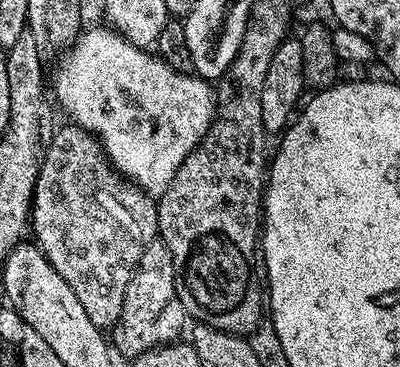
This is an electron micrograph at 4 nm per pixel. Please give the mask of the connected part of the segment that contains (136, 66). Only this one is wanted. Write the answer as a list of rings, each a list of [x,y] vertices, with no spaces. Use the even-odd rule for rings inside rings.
[[[101,24],[101,26],[96,26],[93,28],[93,30],[85,29],[83,33],[81,33],[80,37],[76,39],[75,42],[72,43],[71,46],[68,47],[66,53],[59,59],[60,62],[60,71],[56,74],[56,98],[55,101],[58,103],[60,101],[60,106],[64,110],[68,110],[68,114],[73,123],[75,125],[79,126],[80,129],[88,131],[89,134],[93,135],[97,142],[100,143],[103,151],[104,151],[104,157],[108,159],[111,167],[113,170],[119,172],[127,181],[137,185],[140,187],[141,190],[144,191],[145,194],[149,196],[159,196],[163,194],[165,188],[170,184],[170,180],[174,180],[174,172],[178,172],[178,168],[183,164],[183,162],[186,160],[186,156],[188,153],[193,150],[197,144],[205,138],[205,136],[208,135],[208,131],[212,129],[212,122],[216,118],[216,96],[213,90],[213,87],[211,86],[205,79],[197,76],[195,73],[190,74],[183,74],[182,72],[178,72],[174,68],[170,66],[170,64],[166,64],[163,60],[160,59],[155,53],[149,52],[145,47],[142,46],[135,46],[134,44],[130,44],[127,40],[127,38],[124,37],[124,35],[118,33],[116,30],[113,30],[109,28],[107,25]]]

